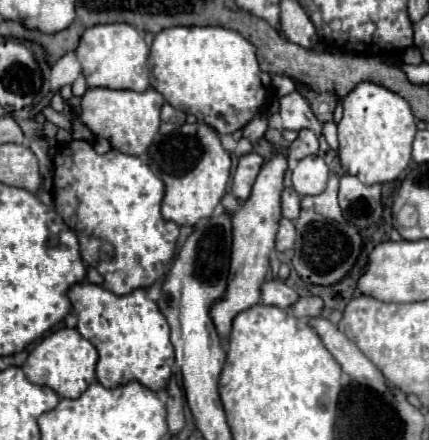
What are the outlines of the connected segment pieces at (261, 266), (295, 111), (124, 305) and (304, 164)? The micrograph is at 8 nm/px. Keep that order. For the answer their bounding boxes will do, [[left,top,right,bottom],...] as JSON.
[[212,153,288,343],[280,91,322,135],[68,281,174,393],[292,155,328,197]]

